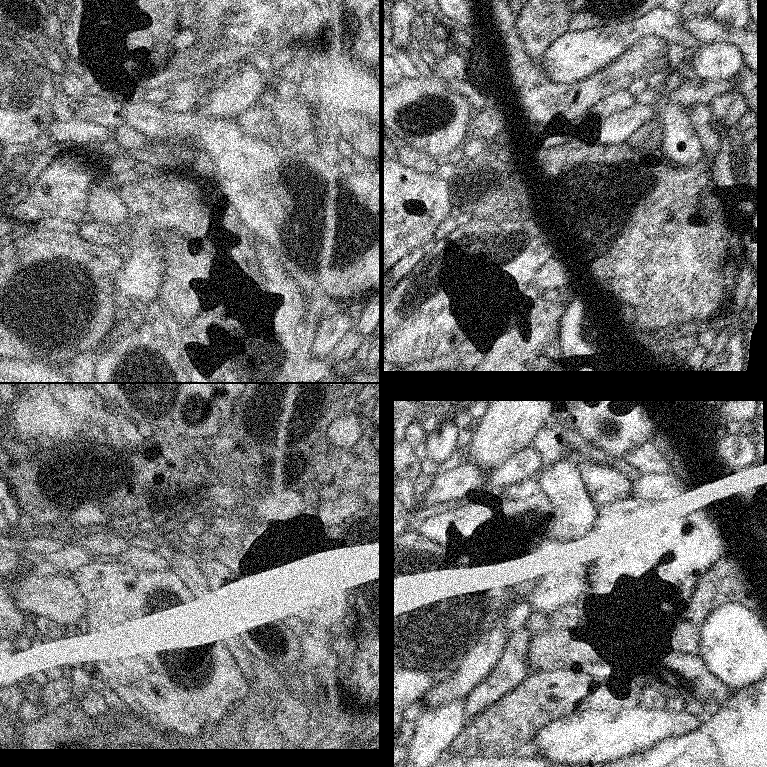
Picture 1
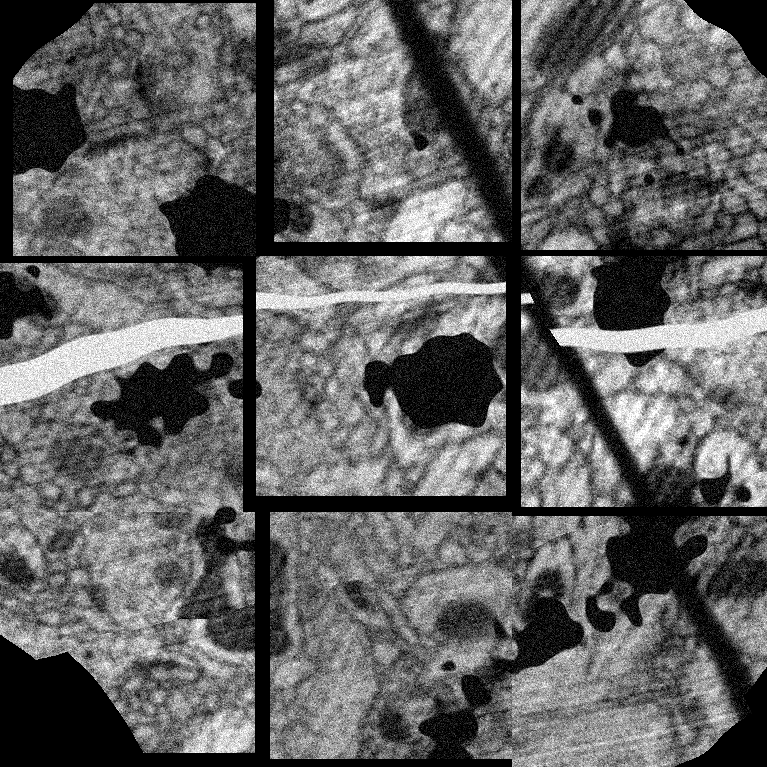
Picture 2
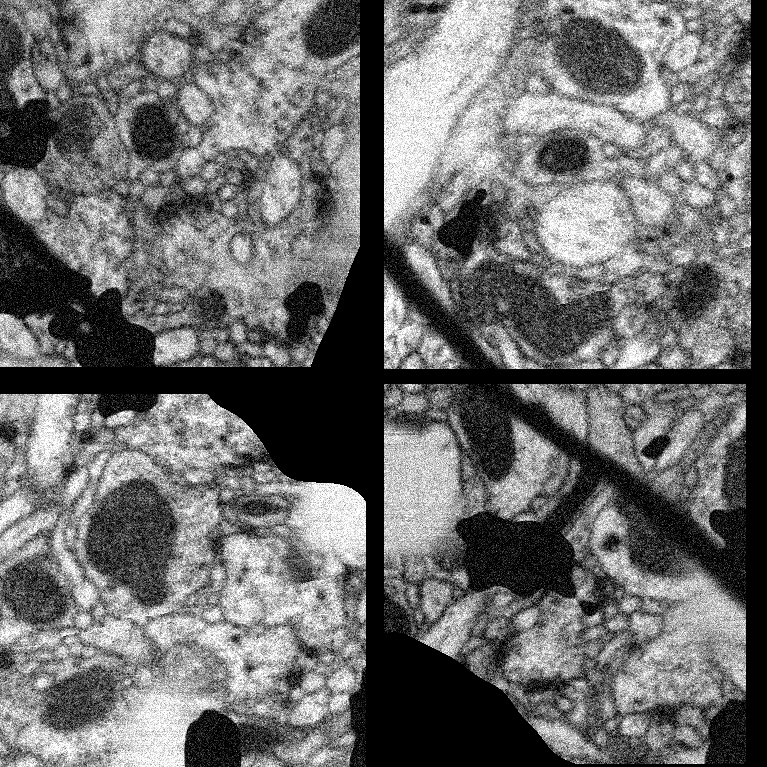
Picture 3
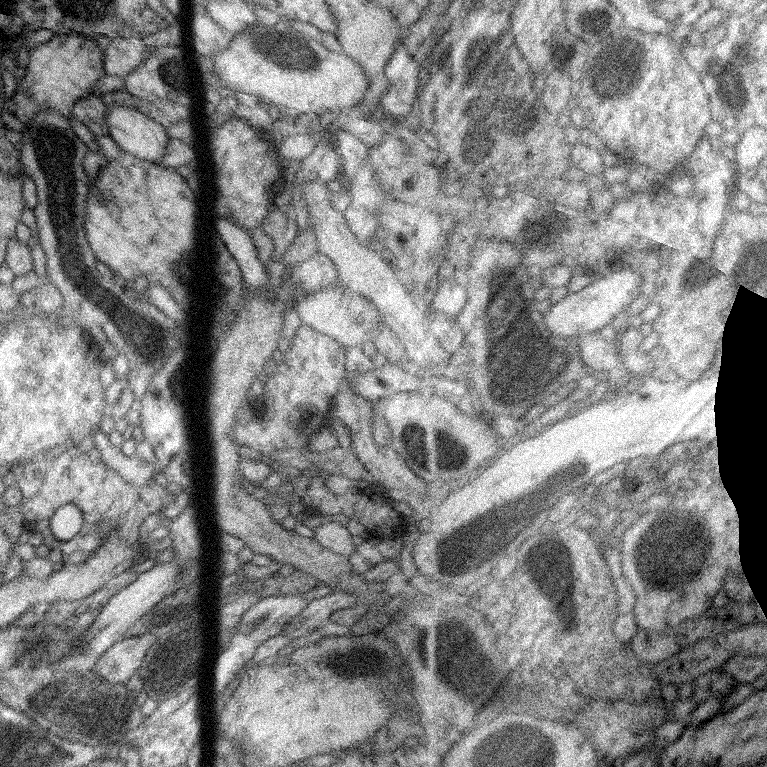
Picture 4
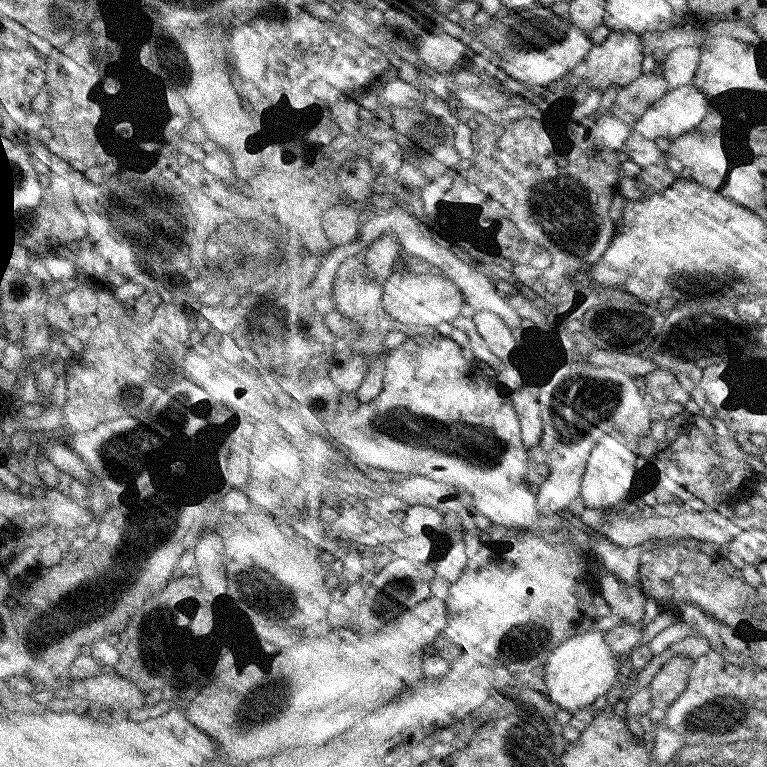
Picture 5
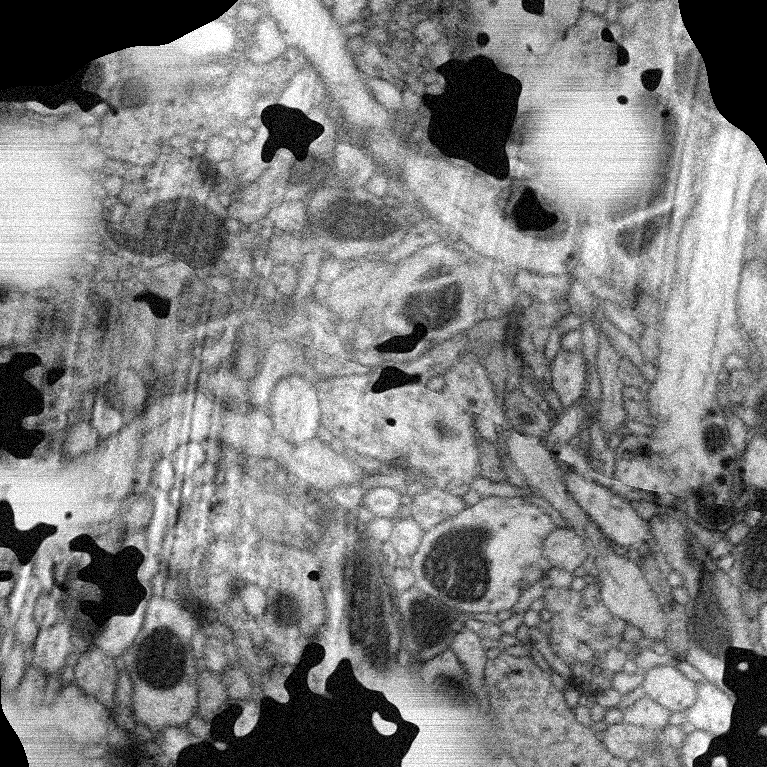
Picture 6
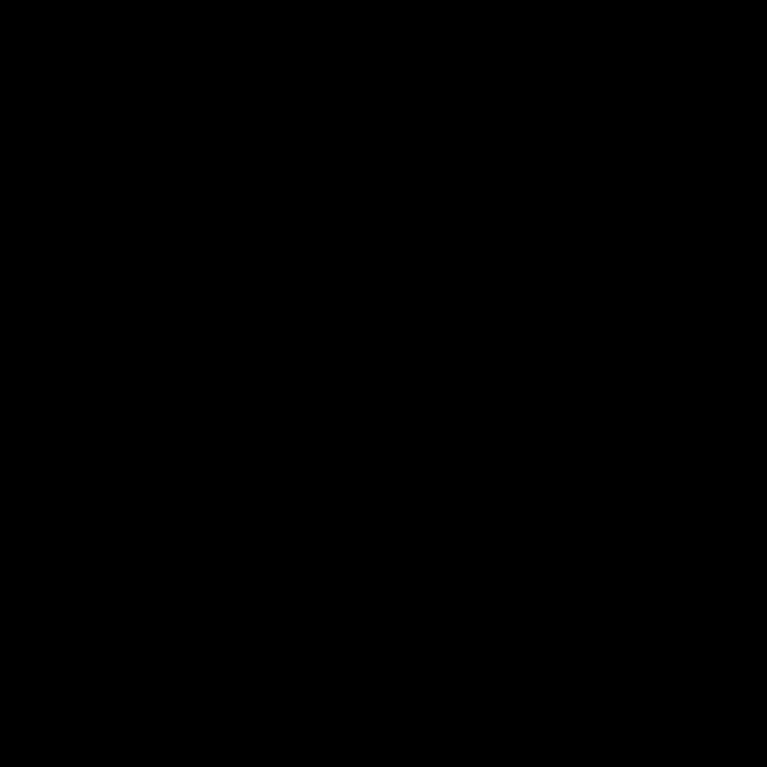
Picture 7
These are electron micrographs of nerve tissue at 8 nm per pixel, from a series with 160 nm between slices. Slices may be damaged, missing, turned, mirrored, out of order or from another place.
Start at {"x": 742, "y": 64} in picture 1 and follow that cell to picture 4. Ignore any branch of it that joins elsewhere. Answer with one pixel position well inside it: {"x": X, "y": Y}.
{"x": 129, "y": 129}

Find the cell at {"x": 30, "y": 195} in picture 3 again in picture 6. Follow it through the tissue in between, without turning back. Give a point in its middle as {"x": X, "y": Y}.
{"x": 295, "y": 408}

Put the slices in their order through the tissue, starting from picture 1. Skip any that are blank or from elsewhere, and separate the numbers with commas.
1, 3, 2, 5, 6, 4

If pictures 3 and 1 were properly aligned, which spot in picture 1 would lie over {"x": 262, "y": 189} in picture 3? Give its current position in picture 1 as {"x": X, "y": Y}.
{"x": 434, "y": 7}

